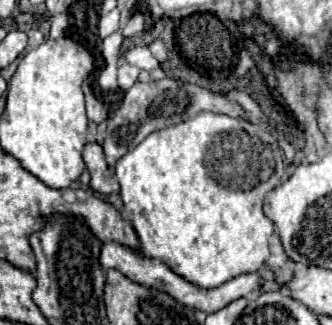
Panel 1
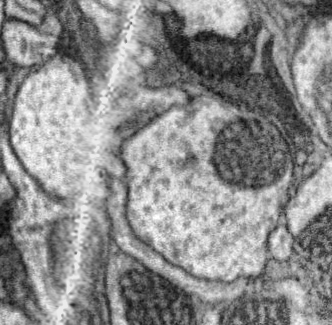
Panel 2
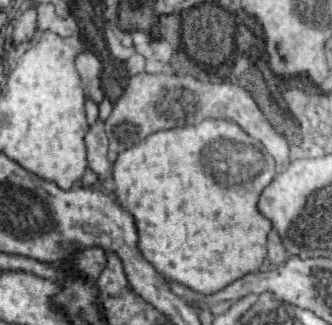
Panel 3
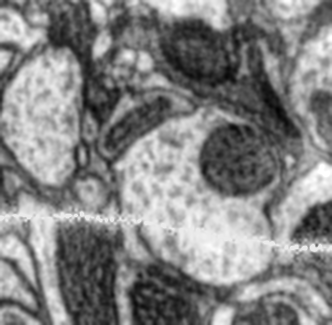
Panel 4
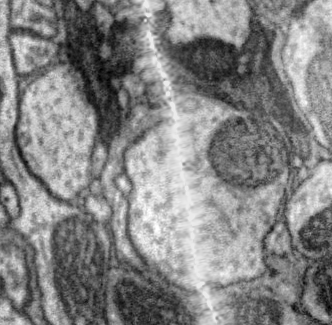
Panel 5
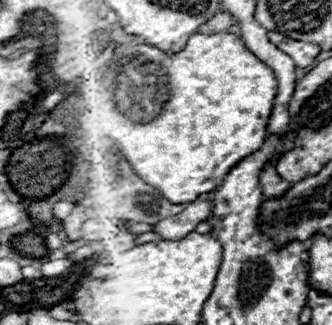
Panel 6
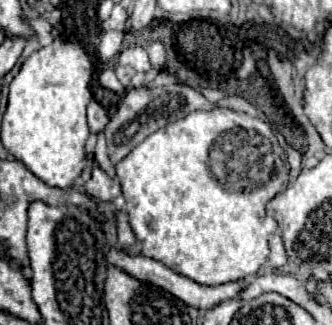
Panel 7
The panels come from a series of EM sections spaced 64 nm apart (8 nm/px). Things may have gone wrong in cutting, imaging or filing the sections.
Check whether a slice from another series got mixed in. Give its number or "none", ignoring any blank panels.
none

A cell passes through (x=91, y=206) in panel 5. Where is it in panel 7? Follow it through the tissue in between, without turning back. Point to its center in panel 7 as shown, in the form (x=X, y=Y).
(x=101, y=186)

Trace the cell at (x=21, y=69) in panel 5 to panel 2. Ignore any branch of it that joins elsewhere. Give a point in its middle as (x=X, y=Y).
(x=23, y=45)

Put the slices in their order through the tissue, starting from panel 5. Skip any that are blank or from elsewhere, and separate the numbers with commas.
5, 2, 4, 7, 1, 6, 3

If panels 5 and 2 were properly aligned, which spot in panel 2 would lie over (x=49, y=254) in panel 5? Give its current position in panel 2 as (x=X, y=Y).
(x=46, y=252)

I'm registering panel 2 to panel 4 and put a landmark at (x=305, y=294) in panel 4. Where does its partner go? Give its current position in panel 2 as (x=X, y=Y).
(x=300, y=287)

